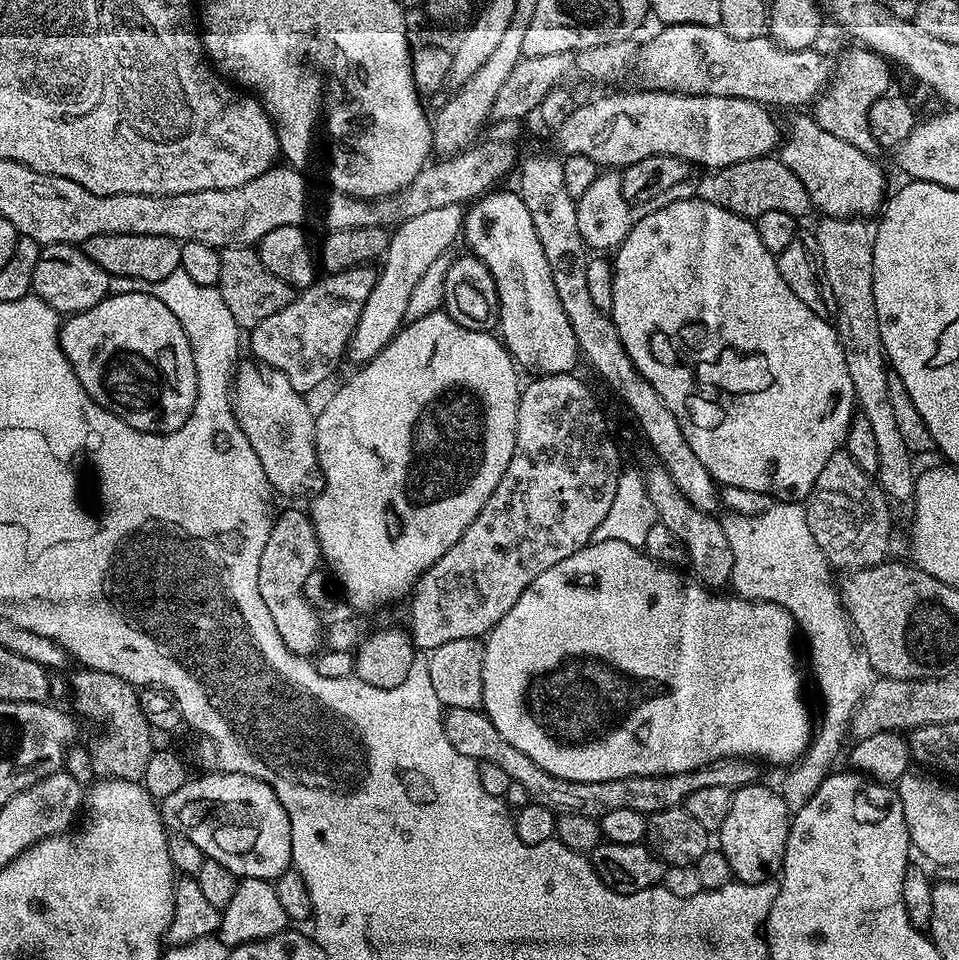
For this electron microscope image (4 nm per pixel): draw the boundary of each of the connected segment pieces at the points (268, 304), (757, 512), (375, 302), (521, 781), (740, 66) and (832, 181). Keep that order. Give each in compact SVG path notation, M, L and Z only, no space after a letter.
M234 246L225 248L220 253L222 258L222 278L218 285L222 299L230 314L234 314L234 322L238 322L241 329L250 330L262 318L270 318L270 314L278 314L292 301L294 289L292 285L282 282L262 262L259 251L252 246Z
M738 486L723 487L721 503L738 513L721 519L733 551L734 563L729 580L733 593L743 600L766 601L786 609L794 618L803 641L805 638L808 644L812 676L820 698L820 714L813 725L812 738L796 764L786 771L767 771L762 778L762 782L786 802L789 811L795 812L813 797L836 766L844 740L848 738L853 711L871 686L874 673L855 640L839 589L830 582L832 568L806 522L804 504L799 501L773 502L762 491Z
M459 204L438 206L391 229L388 249L384 251L376 282L370 290L370 298L366 298L366 306L362 306L362 314L358 318L352 340L348 343L346 356L349 361L353 360L353 365L367 364L396 337L406 322L406 305L414 286L433 262L447 253L455 240L461 239L464 214L465 209Z
M448 708L444 712L444 733L458 754L466 754L466 758L477 762L485 760L502 766L502 770L510 774L513 785L517 789L521 788L531 803L546 806L557 814L586 814L593 818L604 816L610 810L638 810L651 814L681 807L686 797L694 794L694 790L702 790L702 786L726 786L735 790L759 781L762 776L759 763L737 758L716 760L696 772L673 776L627 776L614 778L610 782L570 782L542 770L542 766L535 764L531 758L526 758L522 750L514 750L514 746L510 746L510 742L506 742L502 734L494 730L494 722L490 722L483 711L475 708Z
M670 24L660 28L661 32L653 38L648 44L648 49L644 52L644 57L640 60L640 76L645 80L649 89L657 92L680 92L684 96L737 96L743 100L749 100L755 104L763 104L765 106L773 106L777 104L780 108L796 108L792 110L800 110L803 104L811 105L823 93L824 89L830 83L830 64L828 68L828 60L816 48L807 48L806 50L786 50L782 46L778 46L771 35L765 34L756 38L749 38L743 41L739 38L732 38L730 34L723 31L721 27L714 25L694 25L694 24Z
M811 115L793 116L796 117L789 122L788 128L786 124L778 159L798 174L798 182L802 182L802 186L806 186L806 194L810 194L812 208L824 212L820 214L825 217L838 220L875 217L883 209L889 191L888 180L876 165L877 161L862 154L858 146L850 146L850 142L834 138L834 134L826 134Z

